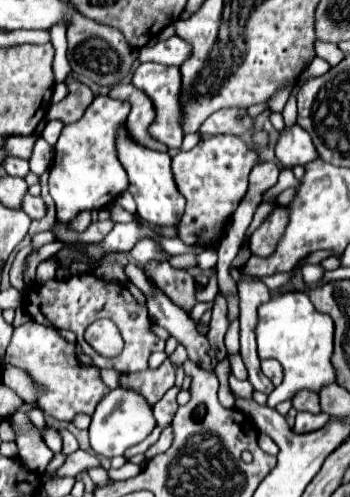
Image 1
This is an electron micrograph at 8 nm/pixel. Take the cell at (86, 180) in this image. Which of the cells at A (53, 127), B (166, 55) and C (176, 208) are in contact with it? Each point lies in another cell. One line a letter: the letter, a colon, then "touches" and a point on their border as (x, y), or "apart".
A: touches (59, 135)
B: apart
C: touches (119, 158)

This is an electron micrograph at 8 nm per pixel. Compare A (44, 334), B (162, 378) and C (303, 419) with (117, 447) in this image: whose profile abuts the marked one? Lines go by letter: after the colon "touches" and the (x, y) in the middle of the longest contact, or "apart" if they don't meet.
A: touches (99, 401)
B: touches (137, 393)
C: apart

